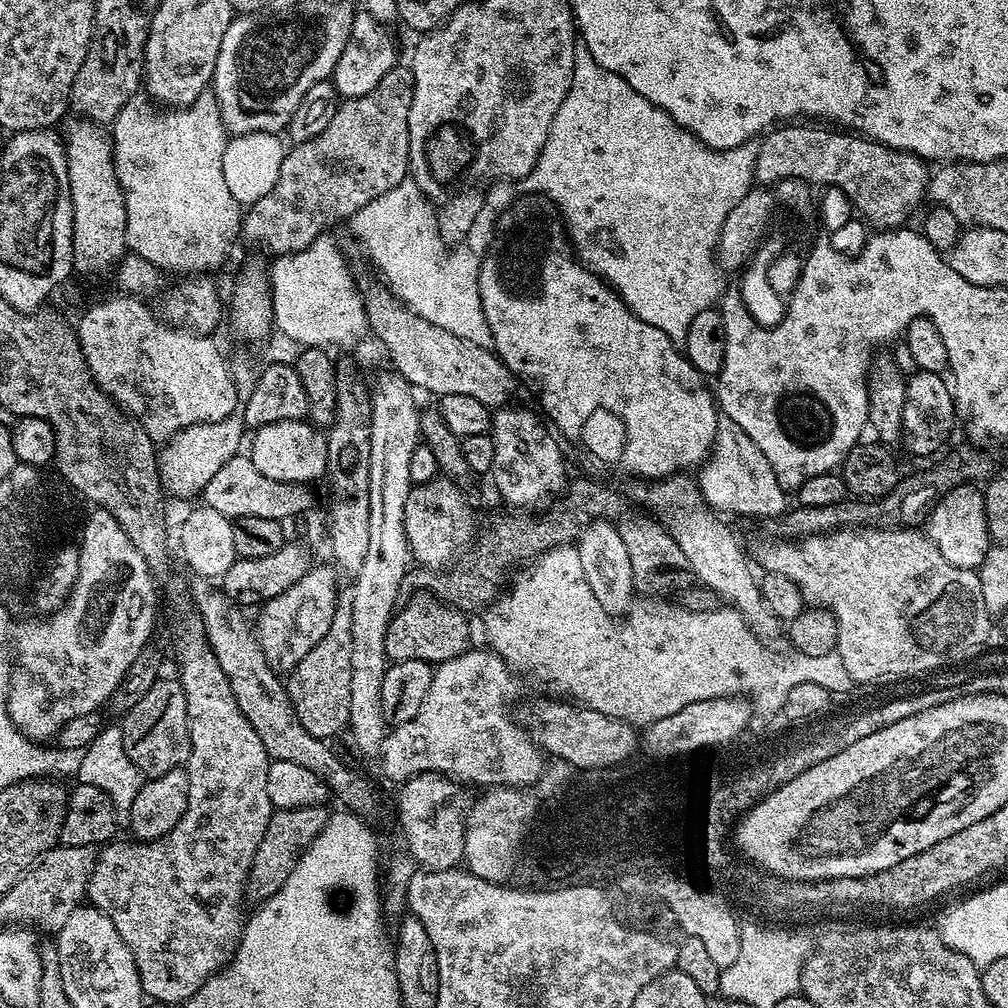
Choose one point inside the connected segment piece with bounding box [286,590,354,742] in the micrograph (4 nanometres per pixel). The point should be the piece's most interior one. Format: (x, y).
(318, 688)

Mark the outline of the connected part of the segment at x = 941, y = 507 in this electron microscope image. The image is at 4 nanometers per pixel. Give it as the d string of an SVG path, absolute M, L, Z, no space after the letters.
M964 483L956 489L949 489L933 504L926 516L927 522L928 539L938 546L942 558L946 558L950 566L962 566L962 570L979 569L990 547L984 493L979 487Z

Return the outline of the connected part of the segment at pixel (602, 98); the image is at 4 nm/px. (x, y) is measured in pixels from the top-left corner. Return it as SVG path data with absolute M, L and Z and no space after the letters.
M580 46L577 47L574 58L572 85L562 106L558 106L558 114L554 114L554 122L550 126L546 146L542 146L542 154L532 168L532 173L519 181L518 188L524 192L541 192L542 195L549 196L560 207L560 212L564 215L566 236L580 263L601 277L608 287L614 289L624 299L624 305L642 323L658 326L658 330L662 330L676 345L680 346L683 345L686 334L690 330L690 322L694 322L695 316L702 314L702 310L713 307L722 295L722 287L720 288L722 269L716 263L716 245L720 242L720 231L730 210L734 210L734 206L738 206L738 202L742 202L742 198L746 198L746 194L754 187L757 151L757 145L752 142L739 144L737 148L719 150L707 148L688 129L676 124L667 110L656 108L654 102L642 98L642 94L638 94L638 90L634 90L634 86L630 86L618 74L598 66L590 50Z

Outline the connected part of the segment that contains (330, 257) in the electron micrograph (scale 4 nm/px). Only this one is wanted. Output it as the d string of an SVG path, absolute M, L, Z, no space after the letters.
M317 242L311 244L306 250L300 252L300 280L288 280L288 320L280 320L274 324L275 331L281 332L288 340L300 344L304 348L322 348L325 350L333 350L332 348L344 348L340 350L352 350L356 343L363 338L364 332L366 336L366 313L364 310L364 296L358 289L352 288L352 276L348 273L348 268L344 265L344 260L340 257L340 252L332 244L324 244L325 242Z

